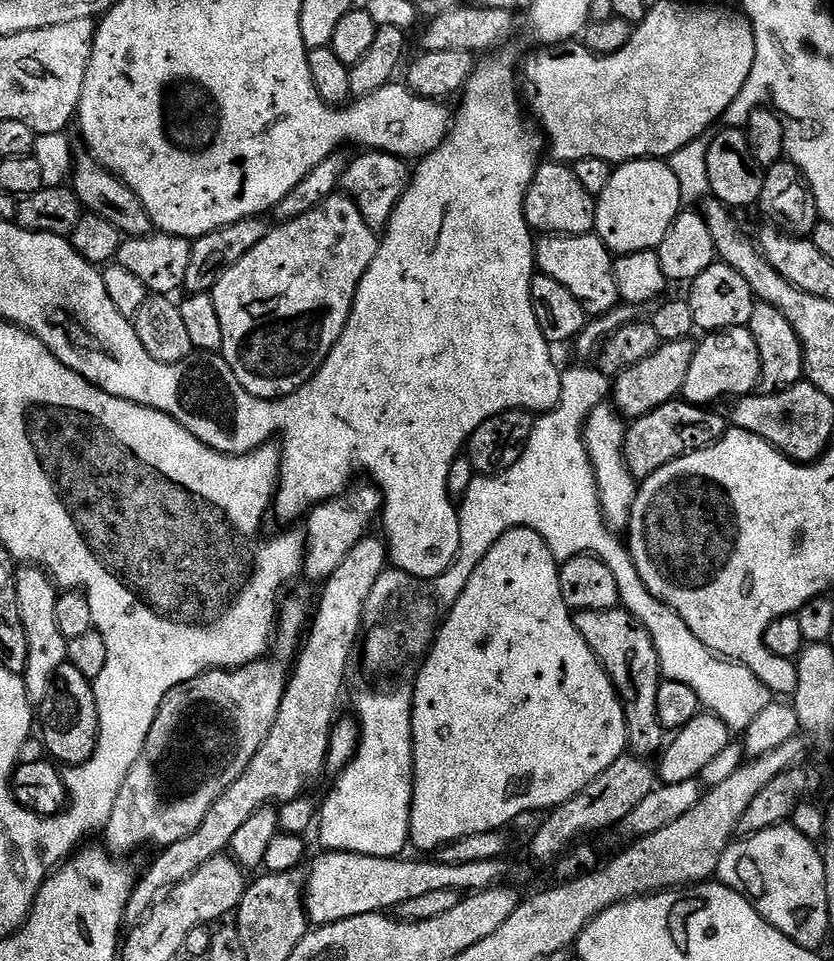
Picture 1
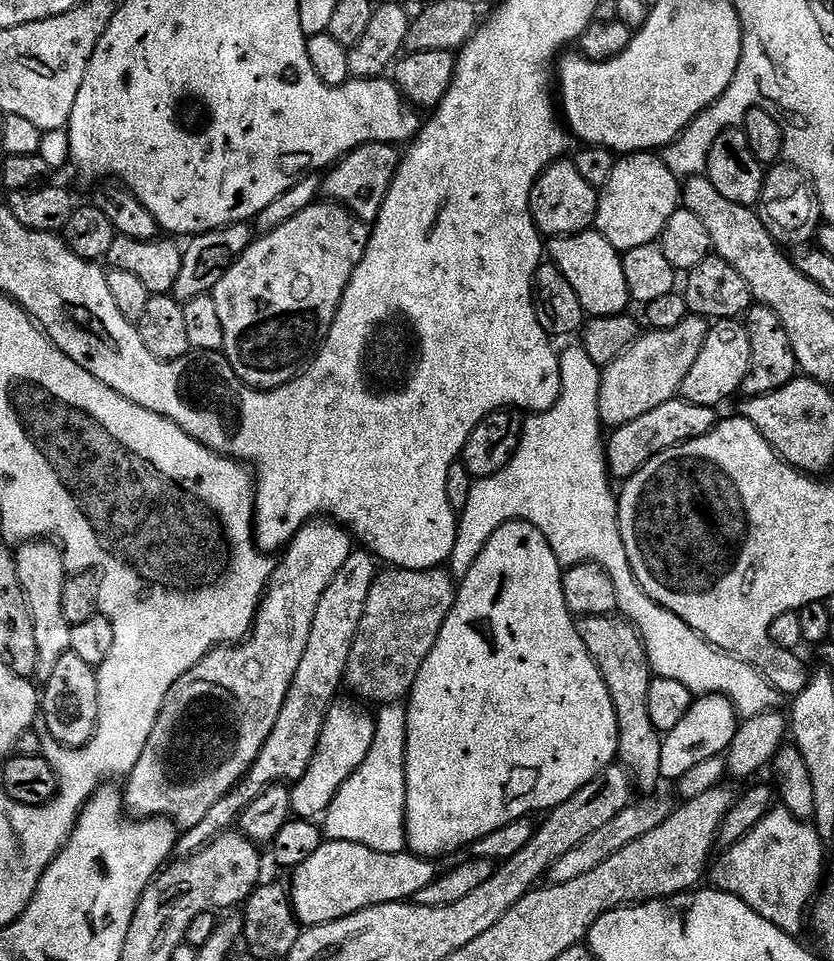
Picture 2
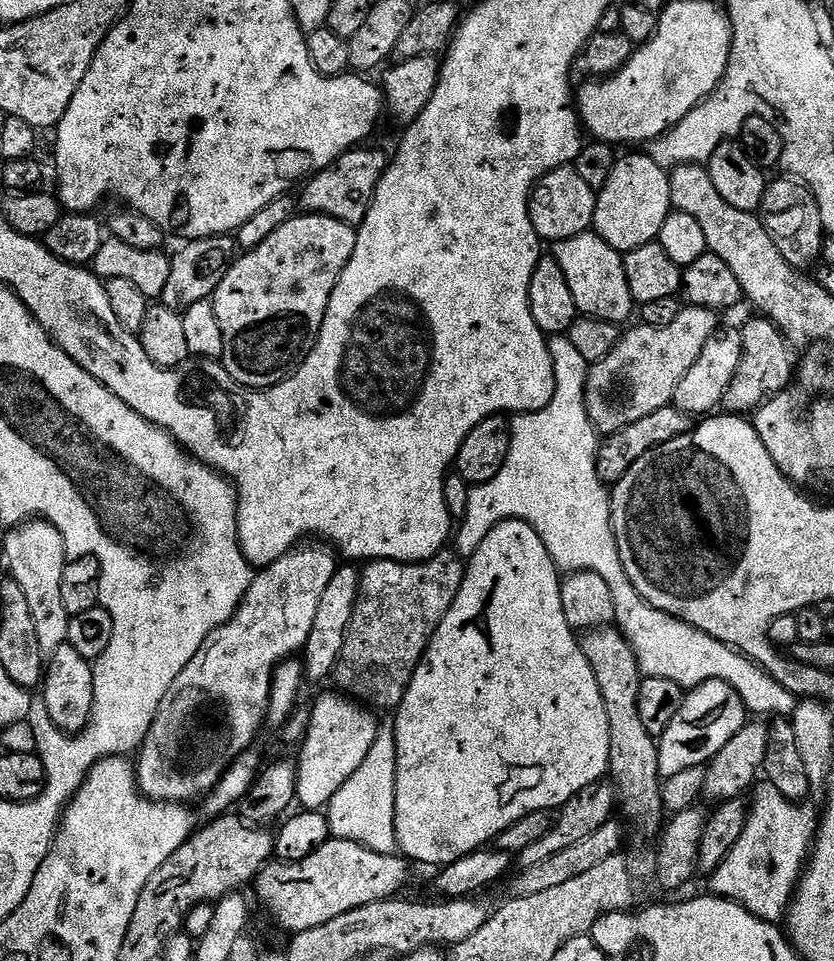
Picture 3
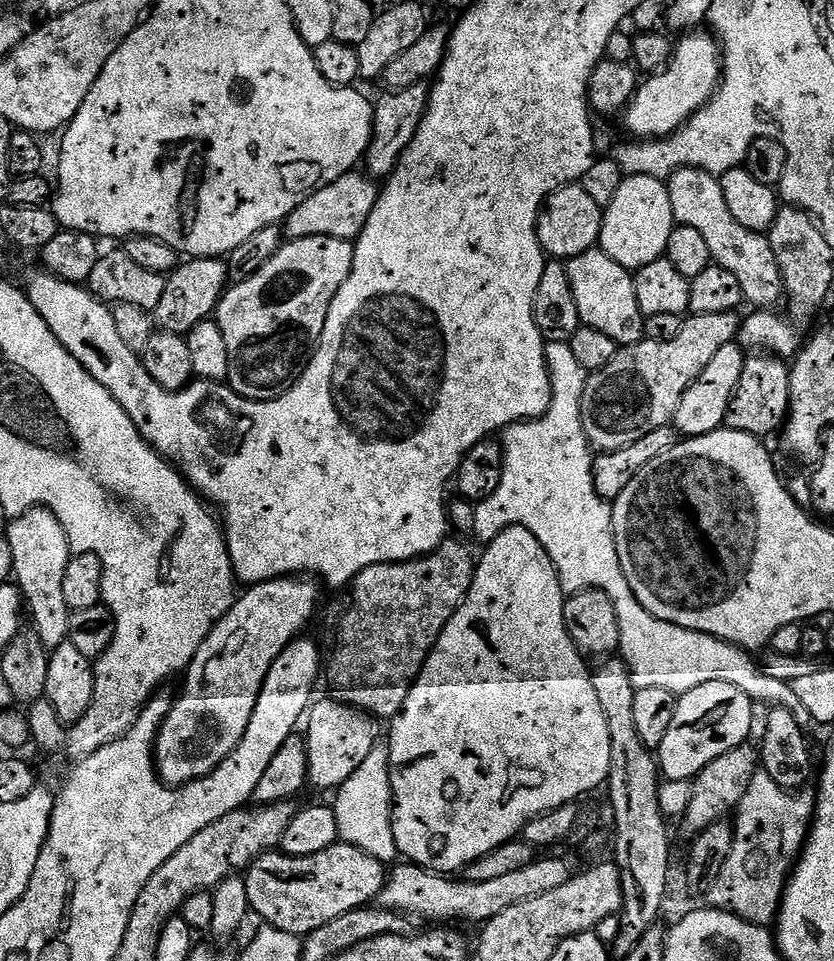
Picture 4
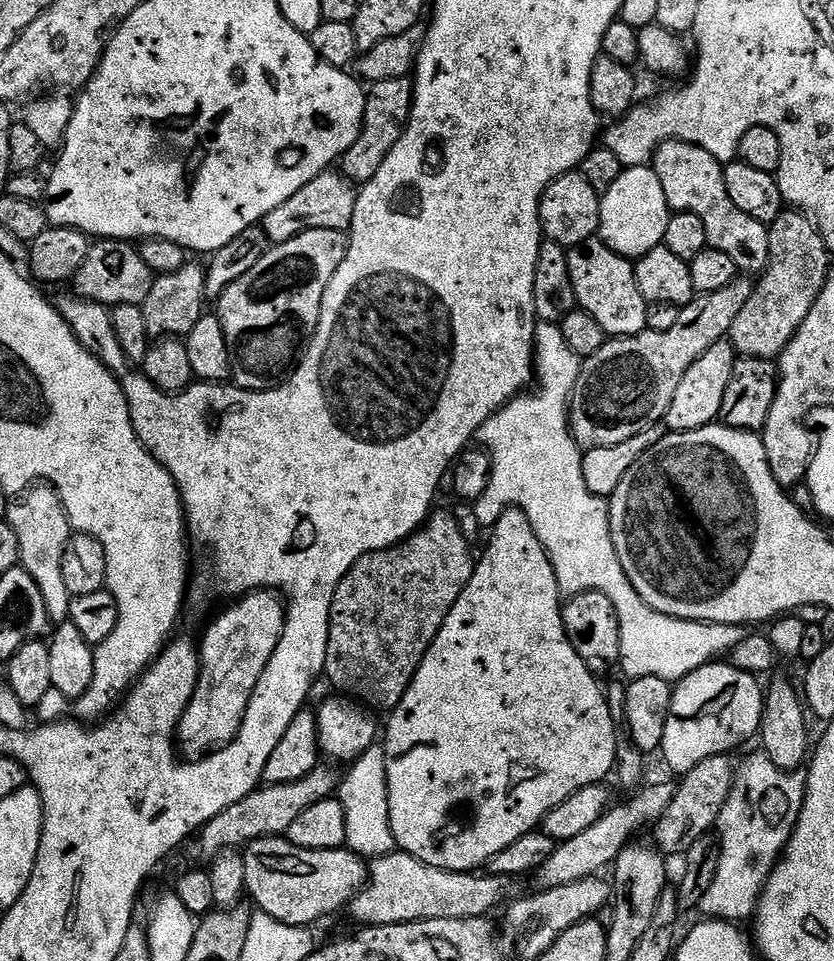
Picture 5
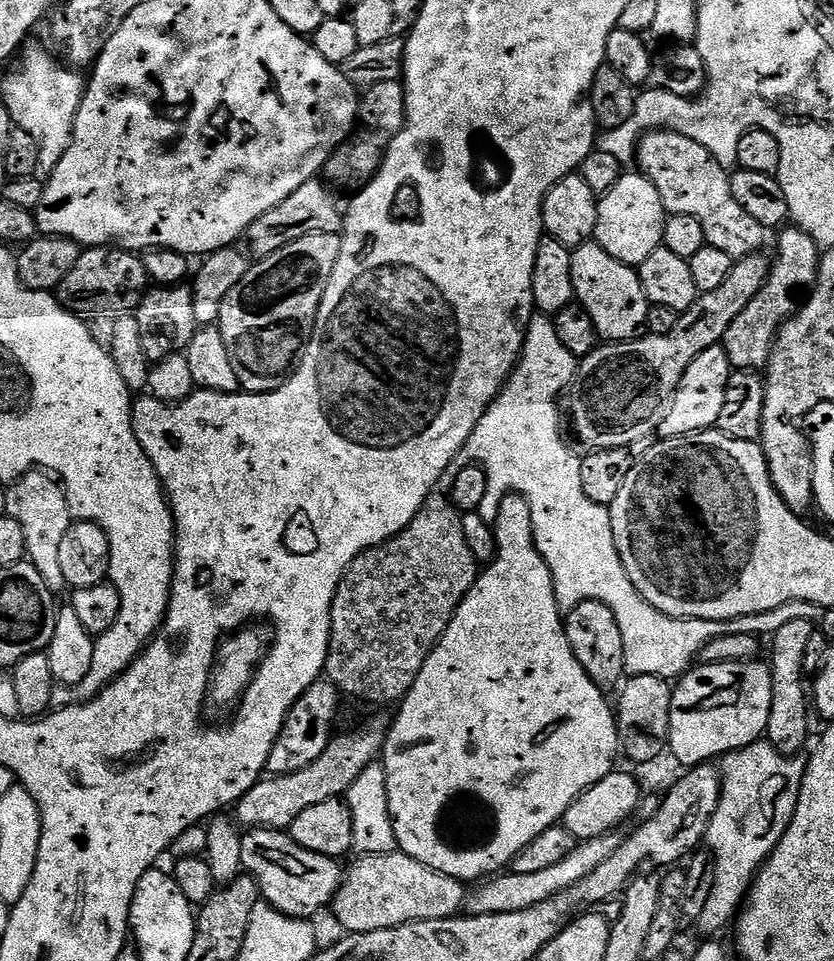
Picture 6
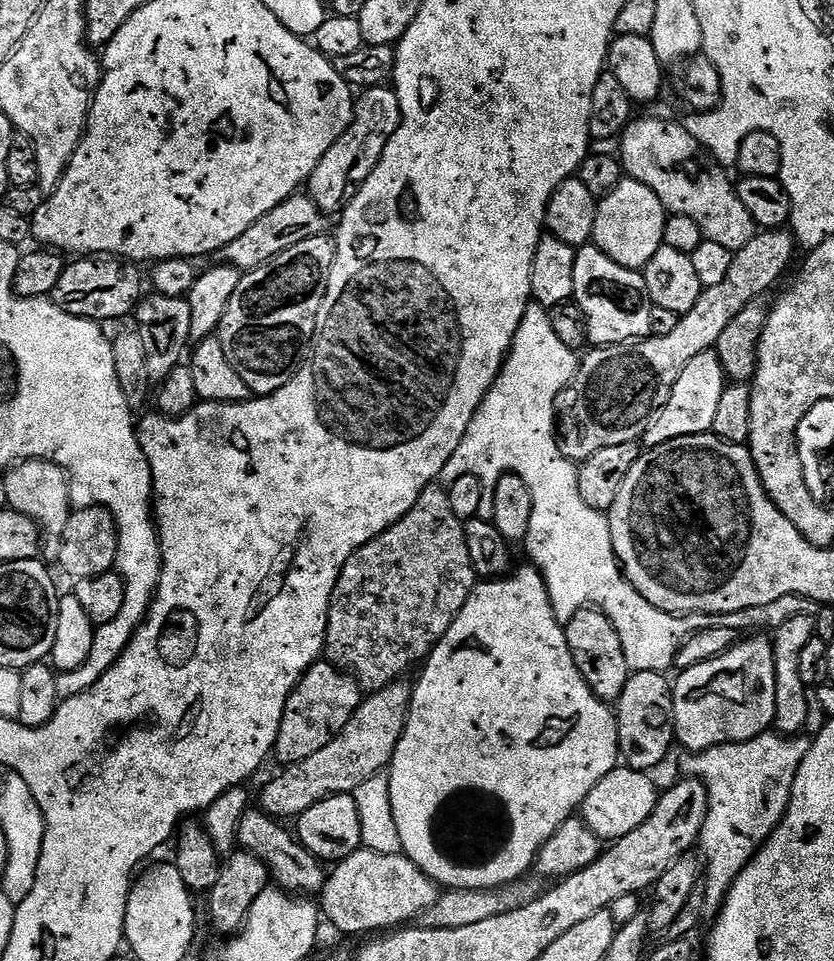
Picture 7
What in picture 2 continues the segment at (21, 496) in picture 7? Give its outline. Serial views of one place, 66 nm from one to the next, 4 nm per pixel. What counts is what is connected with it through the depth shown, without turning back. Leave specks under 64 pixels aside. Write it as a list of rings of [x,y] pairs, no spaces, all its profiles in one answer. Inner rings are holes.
[[[29,542],[15,549],[18,582],[22,586],[24,601],[34,628],[34,643],[38,646],[38,666],[35,679],[43,682],[50,678],[58,658],[68,652],[70,630],[73,625],[62,618],[62,586],[66,579],[64,557],[61,551],[50,542]]]

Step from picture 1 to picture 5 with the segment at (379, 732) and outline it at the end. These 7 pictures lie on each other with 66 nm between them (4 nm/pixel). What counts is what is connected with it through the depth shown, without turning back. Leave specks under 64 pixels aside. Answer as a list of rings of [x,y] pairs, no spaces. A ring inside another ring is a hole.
[[[373,746],[358,759],[351,761],[349,770],[338,784],[338,799],[346,814],[346,845],[361,858],[389,856],[397,851],[396,839],[390,826],[390,802],[386,782],[384,749]]]

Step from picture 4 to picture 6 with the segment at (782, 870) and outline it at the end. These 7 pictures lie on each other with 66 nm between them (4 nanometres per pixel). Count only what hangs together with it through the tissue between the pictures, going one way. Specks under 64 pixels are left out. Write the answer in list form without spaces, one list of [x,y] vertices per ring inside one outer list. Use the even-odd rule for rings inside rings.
[[[761,738],[755,744],[719,757],[718,767],[720,801],[706,837],[707,851],[714,858],[714,886],[702,914],[694,922],[694,928],[704,938],[715,937],[712,935],[722,931],[727,924],[729,927],[744,907],[757,872],[776,849],[794,818],[808,761],[799,755],[783,756],[767,739]]]

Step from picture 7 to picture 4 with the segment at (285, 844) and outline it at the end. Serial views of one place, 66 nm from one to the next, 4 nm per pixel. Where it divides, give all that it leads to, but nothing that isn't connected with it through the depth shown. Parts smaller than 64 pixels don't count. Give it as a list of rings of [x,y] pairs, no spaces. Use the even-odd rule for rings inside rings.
[[[337,842],[309,856],[287,856],[282,850],[264,852],[248,865],[243,879],[251,911],[257,912],[265,925],[303,938],[379,897],[386,883],[384,868],[370,854]]]

